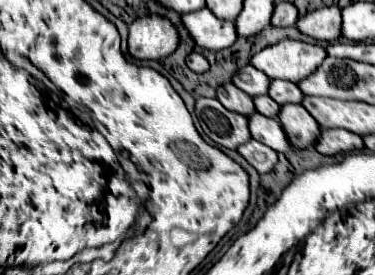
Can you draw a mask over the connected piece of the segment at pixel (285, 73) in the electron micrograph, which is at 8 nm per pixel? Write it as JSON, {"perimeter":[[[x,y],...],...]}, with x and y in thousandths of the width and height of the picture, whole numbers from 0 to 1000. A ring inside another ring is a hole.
{"perimeter":[[[744,149],[675,200],[669,236],[701,258],[717,287],[765,287],[797,302],[824,280],[872,207],[856,164],[808,149]]]}

